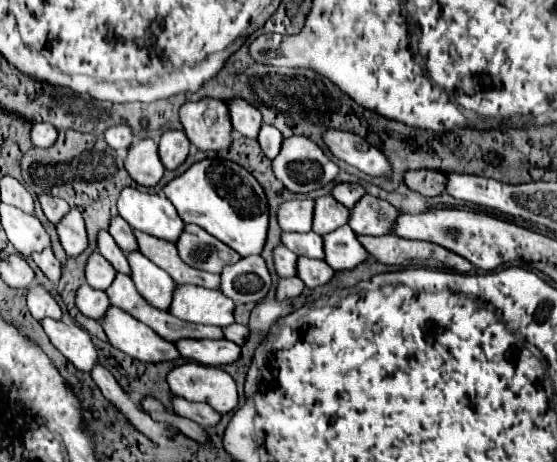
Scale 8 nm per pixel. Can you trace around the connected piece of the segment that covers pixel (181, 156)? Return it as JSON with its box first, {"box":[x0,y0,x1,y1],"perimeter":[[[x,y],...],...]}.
{"box":[158,130,190,170],"perimeter":[[[166,130],[160,138],[158,154],[160,154],[162,164],[168,170],[174,170],[186,160],[188,148],[190,148],[190,140],[186,138],[186,134],[182,130]]]}

